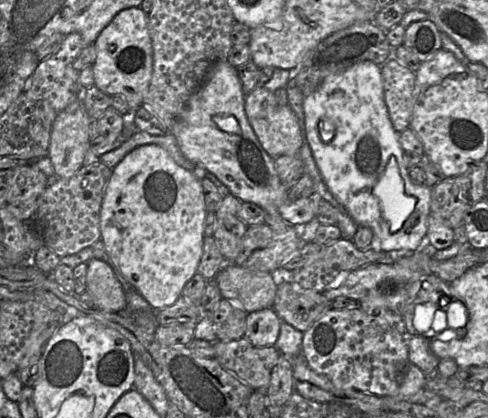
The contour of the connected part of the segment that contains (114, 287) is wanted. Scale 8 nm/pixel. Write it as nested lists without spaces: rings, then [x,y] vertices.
[[[95,258],[87,262],[86,292],[92,296],[97,309],[106,312],[122,312],[127,306],[126,293],[113,270],[108,264]]]

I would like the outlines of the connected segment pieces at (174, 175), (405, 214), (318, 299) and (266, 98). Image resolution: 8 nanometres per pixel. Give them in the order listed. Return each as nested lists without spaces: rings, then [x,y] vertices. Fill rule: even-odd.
[[[156,144],[135,148],[112,169],[100,209],[100,239],[121,274],[154,310],[173,305],[185,284],[197,273],[207,214],[202,189],[193,172],[178,165]]]
[[[360,61],[351,67],[327,76],[320,86],[303,100],[304,127],[316,166],[328,188],[351,218],[373,231],[370,249],[424,251],[424,237],[430,215],[432,188],[415,184],[405,165],[399,133],[390,121],[384,100],[381,66]]]
[[[278,280],[273,310],[280,320],[305,332],[322,314],[331,308],[323,293],[306,290],[294,282]]]
[[[258,85],[245,96],[245,113],[264,150],[273,158],[296,155],[302,146],[302,131],[289,104],[280,104],[273,92]]]

